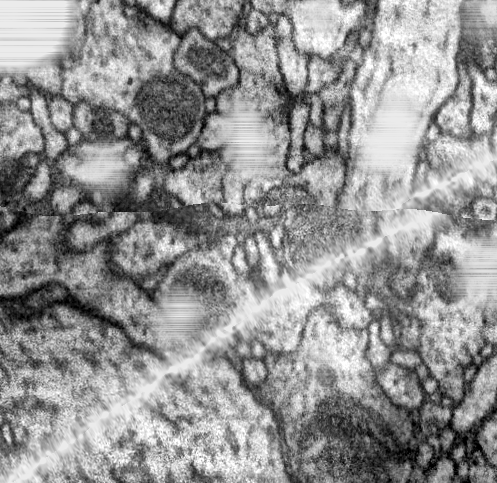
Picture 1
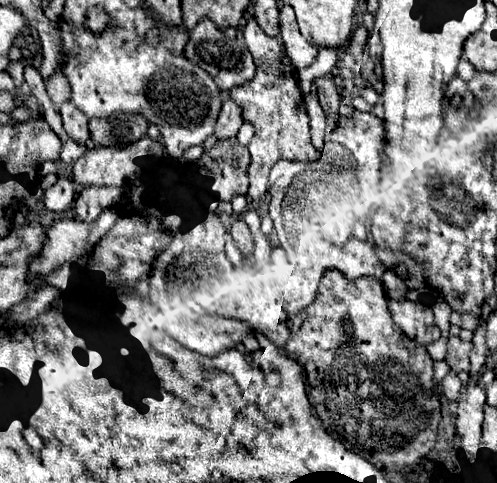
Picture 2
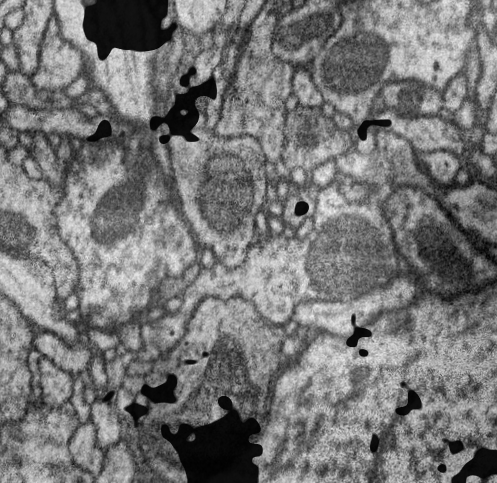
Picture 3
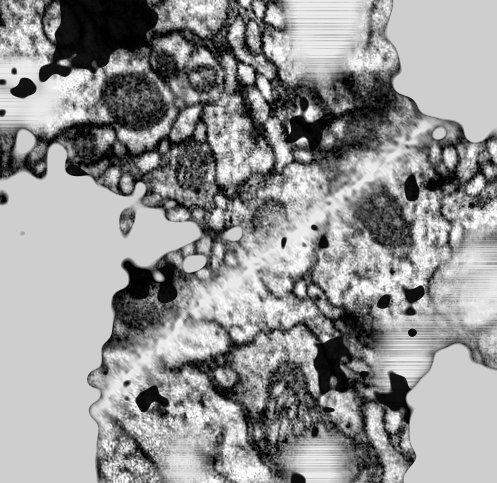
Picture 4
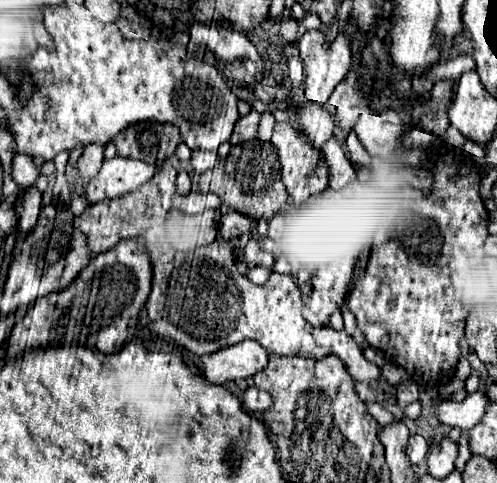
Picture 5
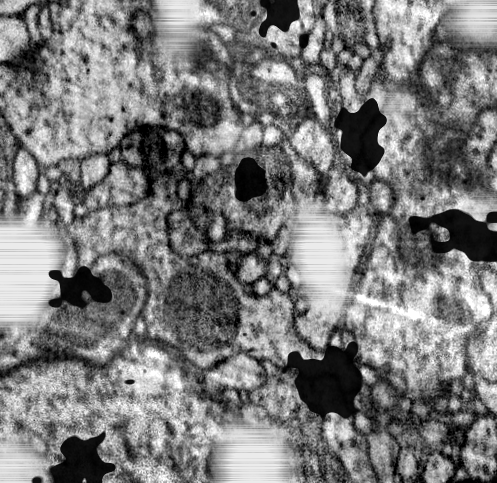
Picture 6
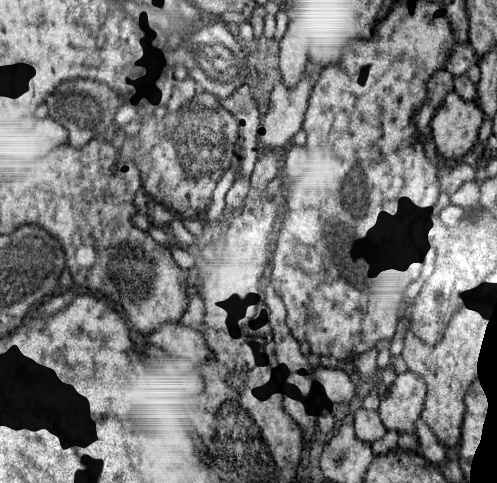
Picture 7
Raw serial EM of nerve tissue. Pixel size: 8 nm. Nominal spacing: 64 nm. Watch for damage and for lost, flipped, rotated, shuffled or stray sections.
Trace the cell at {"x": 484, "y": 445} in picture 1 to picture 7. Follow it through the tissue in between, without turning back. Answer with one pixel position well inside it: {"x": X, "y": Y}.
{"x": 403, "y": 403}

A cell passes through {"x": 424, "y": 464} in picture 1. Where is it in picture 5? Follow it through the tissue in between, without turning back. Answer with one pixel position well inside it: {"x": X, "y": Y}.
{"x": 418, "y": 448}

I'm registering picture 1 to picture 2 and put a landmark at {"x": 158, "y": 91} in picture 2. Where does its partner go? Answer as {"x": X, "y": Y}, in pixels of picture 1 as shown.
{"x": 144, "y": 95}

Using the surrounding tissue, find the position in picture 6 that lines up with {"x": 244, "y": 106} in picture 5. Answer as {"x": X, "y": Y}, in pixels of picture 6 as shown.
{"x": 250, "y": 117}

